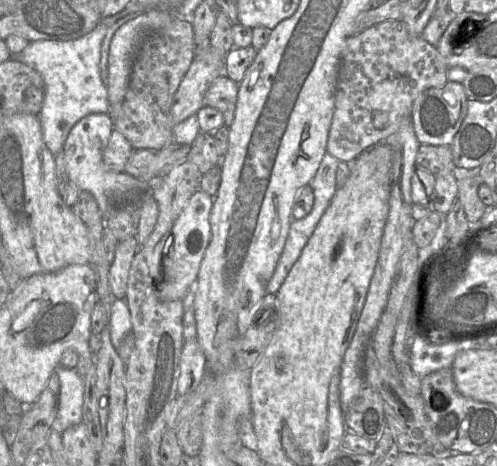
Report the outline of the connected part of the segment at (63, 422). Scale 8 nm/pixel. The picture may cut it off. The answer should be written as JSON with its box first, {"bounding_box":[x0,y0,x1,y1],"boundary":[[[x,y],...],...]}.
{"bounding_box":[52,365,84,433],"boundary":[[[59,365],[55,369],[60,382],[57,415],[52,429],[62,433],[71,426],[83,422],[84,379],[75,369]]]}

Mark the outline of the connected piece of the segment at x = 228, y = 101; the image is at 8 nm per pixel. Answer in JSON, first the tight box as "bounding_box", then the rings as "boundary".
{"bounding_box":[204,74,238,127],"boundary":[[[225,74],[212,81],[204,95],[204,105],[216,108],[223,114],[224,126],[229,127],[235,114],[238,83]]]}

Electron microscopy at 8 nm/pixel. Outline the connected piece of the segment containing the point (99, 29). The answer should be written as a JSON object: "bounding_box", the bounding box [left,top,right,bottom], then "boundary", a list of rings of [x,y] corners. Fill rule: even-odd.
{"bounding_box":[15,17,115,156],"boundary":[[[104,17],[90,33],[73,40],[36,40],[30,41],[15,59],[36,69],[45,85],[45,96],[39,112],[43,141],[53,156],[63,149],[64,142],[73,126],[89,114],[109,114],[107,87],[100,76],[100,58],[103,39],[115,22],[113,17]]]}

